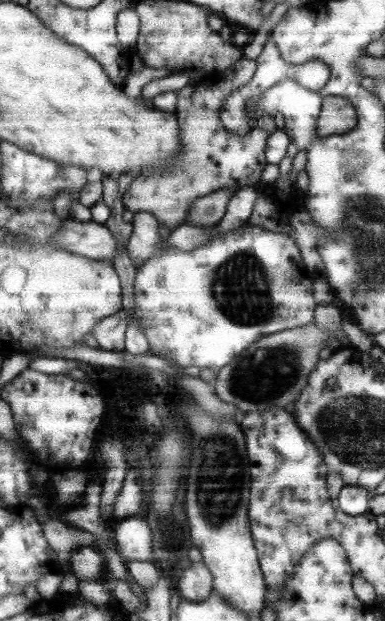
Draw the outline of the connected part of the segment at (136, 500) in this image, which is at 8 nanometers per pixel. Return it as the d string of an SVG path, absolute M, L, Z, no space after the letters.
M129 467L124 485L116 495L113 514L118 522L138 515L141 511L139 506L147 499L147 490L137 484L139 478L141 479L137 472Z

